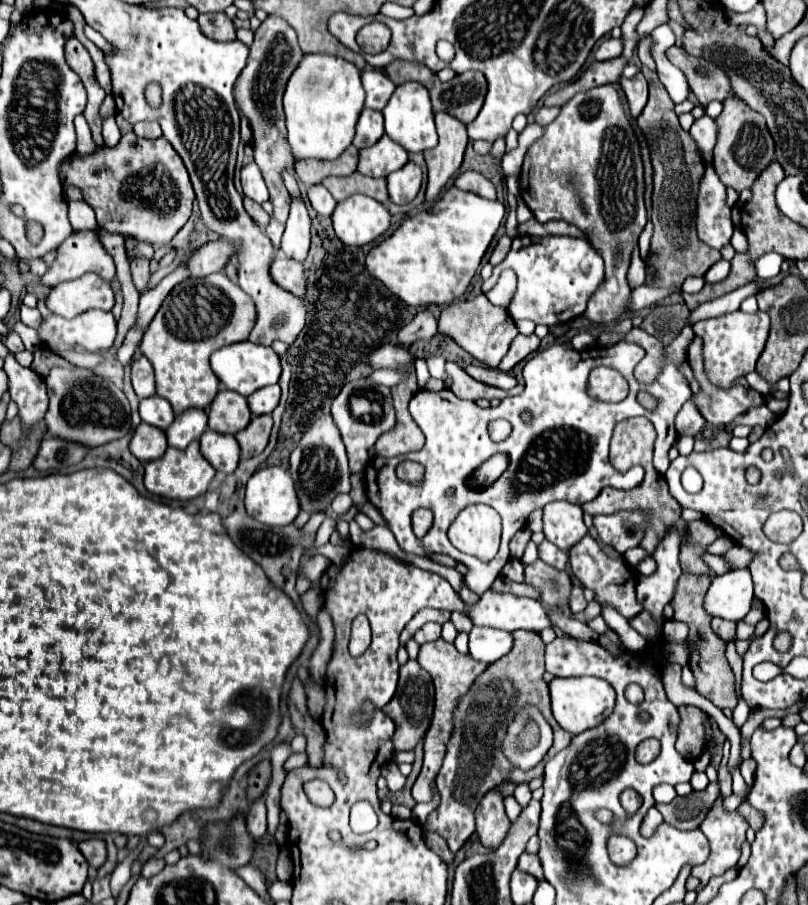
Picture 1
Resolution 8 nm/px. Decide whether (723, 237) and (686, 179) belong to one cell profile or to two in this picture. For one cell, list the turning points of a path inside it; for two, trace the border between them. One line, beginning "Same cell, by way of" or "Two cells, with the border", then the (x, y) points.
Two cells, with the border (705, 164), (706, 170), (699, 184), (698, 198), (696, 199), (696, 235), (707, 246), (720, 250)

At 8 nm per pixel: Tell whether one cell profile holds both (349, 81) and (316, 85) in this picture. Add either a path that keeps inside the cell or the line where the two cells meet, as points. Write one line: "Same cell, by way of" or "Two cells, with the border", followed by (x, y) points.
Same cell, by way of (352, 89), (348, 100)

